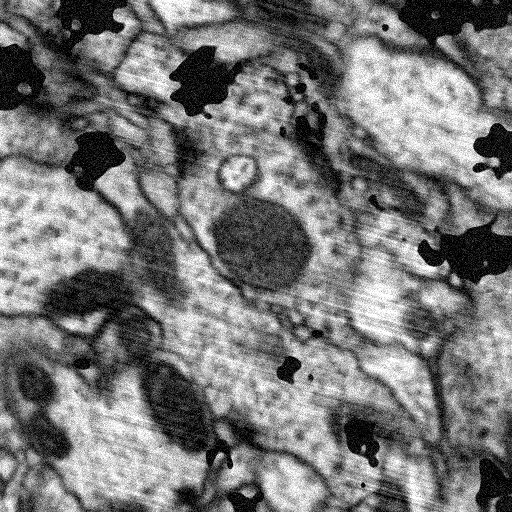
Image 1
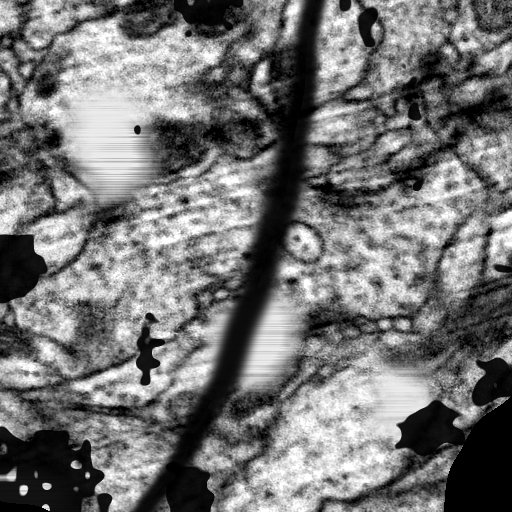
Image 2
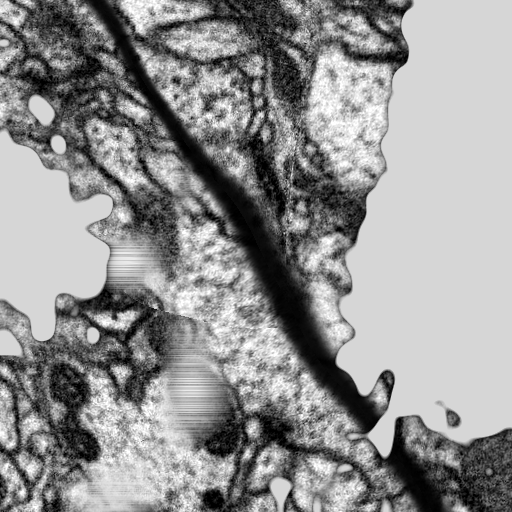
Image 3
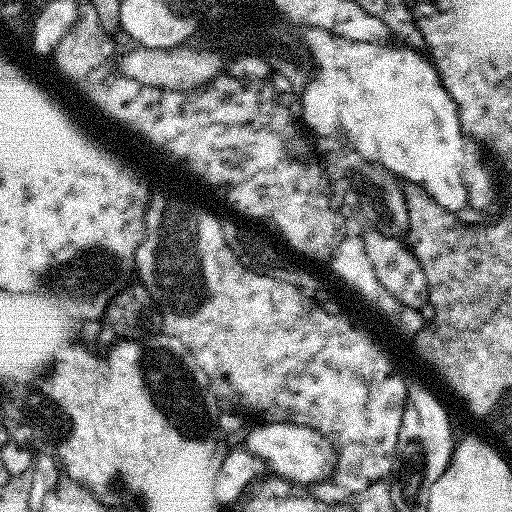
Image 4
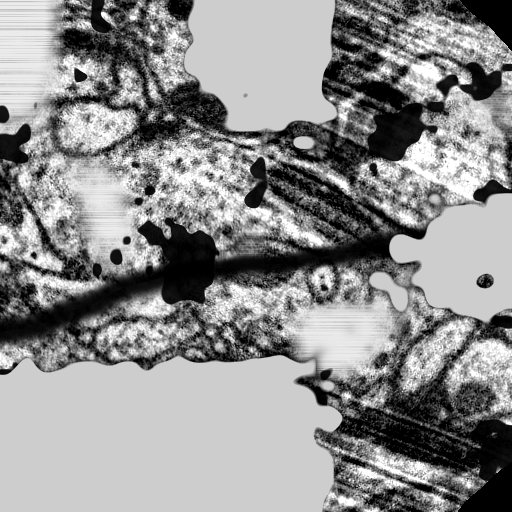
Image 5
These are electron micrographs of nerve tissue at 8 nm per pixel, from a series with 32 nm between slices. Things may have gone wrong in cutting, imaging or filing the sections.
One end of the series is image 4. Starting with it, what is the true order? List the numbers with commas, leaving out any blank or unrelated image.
4, 5, 2, 1, 3

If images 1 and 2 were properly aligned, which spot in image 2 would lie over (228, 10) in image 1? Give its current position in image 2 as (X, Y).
(492, 280)

